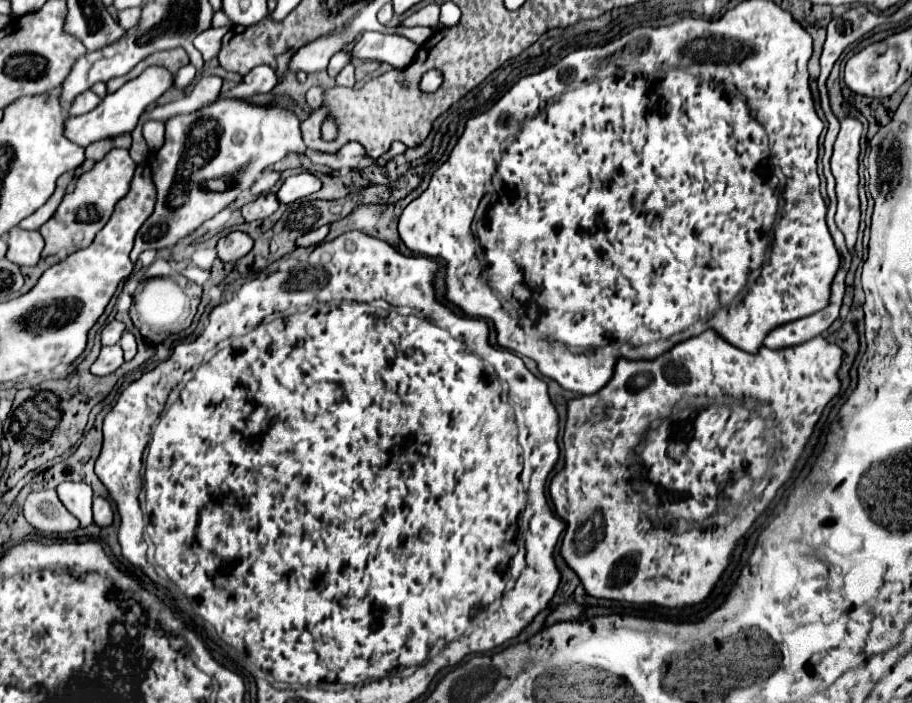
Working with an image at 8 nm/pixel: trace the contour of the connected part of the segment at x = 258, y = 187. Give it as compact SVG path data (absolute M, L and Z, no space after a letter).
M263 172L263 174L255 180L255 184L251 186L251 194L259 196L259 194L271 190L271 188L277 184L277 180L279 180L279 172Z

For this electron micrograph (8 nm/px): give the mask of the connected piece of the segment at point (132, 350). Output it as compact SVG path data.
M123 332L121 340L119 340L119 346L123 348L123 358L125 360L131 360L135 354L137 354L137 342L135 342L135 336L131 332Z

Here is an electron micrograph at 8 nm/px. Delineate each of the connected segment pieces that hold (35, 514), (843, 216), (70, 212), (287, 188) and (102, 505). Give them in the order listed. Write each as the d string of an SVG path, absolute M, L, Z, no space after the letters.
M55 490L31 492L23 504L23 512L39 534L67 534L79 528L79 520L63 508Z
M845 116L841 120L841 130L837 134L837 140L833 144L833 156L831 156L831 170L833 176L837 180L837 214L835 214L835 222L837 228L843 232L847 248L853 252L855 240L857 240L857 228L859 228L859 194L857 194L857 186L859 186L859 140L861 140L861 132L863 132L863 124L853 118L853 116Z
M113 148L111 152L107 152L107 156L103 160L99 160L95 164L95 168L91 172L85 172L77 180L75 190L71 194L65 194L57 212L39 228L39 232L45 240L43 256L53 256L63 250L71 254L71 252L77 252L77 250L89 246L93 242L93 238L97 236L97 232L111 218L115 204L127 194L135 168L137 168L137 164L131 160L129 150Z
M301 172L295 176L289 176L283 186L277 192L279 204L291 204L303 196L309 196L321 188L321 180L309 172Z
M103 496L93 498L93 520L99 526L109 526L113 522L113 506L107 498Z

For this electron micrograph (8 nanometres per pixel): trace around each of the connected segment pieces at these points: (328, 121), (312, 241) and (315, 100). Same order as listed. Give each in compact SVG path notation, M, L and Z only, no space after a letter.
M332 116L325 119L321 132L323 140L335 140L337 138L337 126Z
M323 226L319 230L313 230L313 232L307 232L305 236L301 236L297 240L297 246L317 246L325 240L325 236L329 234L329 226Z
M315 86L315 88L311 88L311 90L307 92L306 100L308 105L311 107L312 112L315 112L321 107L323 98L323 90L321 90L321 88L318 86Z

